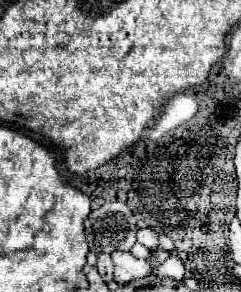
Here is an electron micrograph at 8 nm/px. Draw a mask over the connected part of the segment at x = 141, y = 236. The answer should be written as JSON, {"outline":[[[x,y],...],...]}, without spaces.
{"outline":[[[139,229],[137,231],[137,241],[141,245],[145,245],[147,249],[153,249],[159,245],[159,233],[153,231],[153,229]]]}

